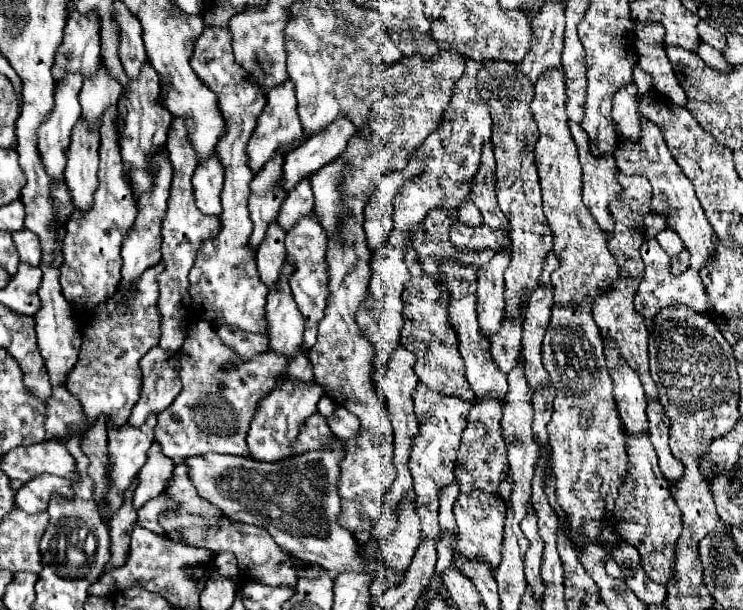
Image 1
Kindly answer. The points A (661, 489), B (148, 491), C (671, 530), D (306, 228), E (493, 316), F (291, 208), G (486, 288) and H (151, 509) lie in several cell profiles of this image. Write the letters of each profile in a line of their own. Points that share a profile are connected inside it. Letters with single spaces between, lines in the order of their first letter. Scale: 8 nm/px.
A C
B
D
E G
F
H

